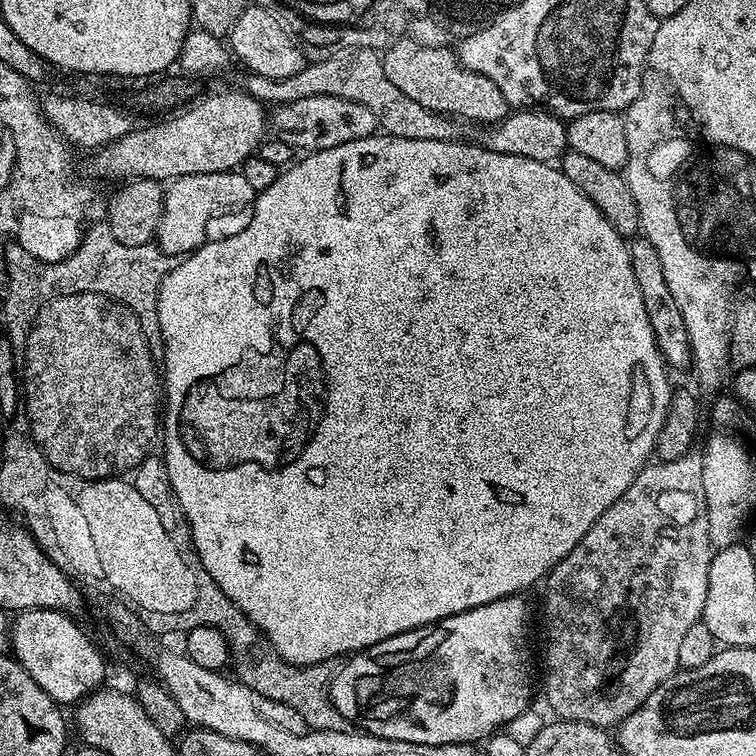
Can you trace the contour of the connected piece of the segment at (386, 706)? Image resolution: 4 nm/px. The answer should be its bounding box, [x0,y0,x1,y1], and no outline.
[328,594,532,745]

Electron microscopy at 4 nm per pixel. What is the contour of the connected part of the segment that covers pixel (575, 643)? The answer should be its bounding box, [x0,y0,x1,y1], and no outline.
[544,450,714,728]

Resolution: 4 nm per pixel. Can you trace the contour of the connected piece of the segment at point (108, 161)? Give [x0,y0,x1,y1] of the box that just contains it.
[92,90,270,182]

